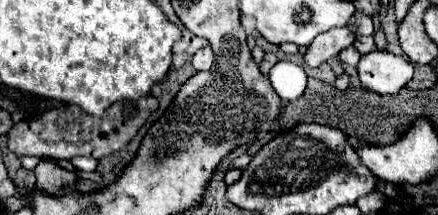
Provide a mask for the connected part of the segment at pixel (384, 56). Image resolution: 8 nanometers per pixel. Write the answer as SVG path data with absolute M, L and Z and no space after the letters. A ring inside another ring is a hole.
M371 50L361 56L357 72L365 88L379 94L395 94L411 80L413 66L403 56L387 50Z

